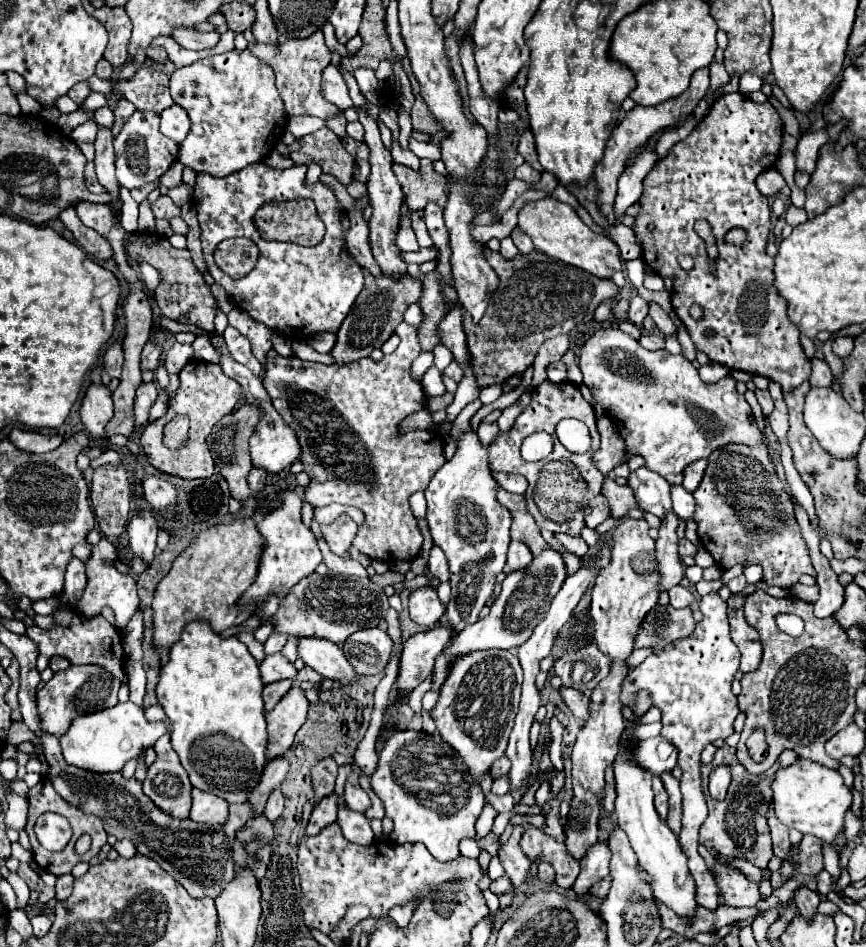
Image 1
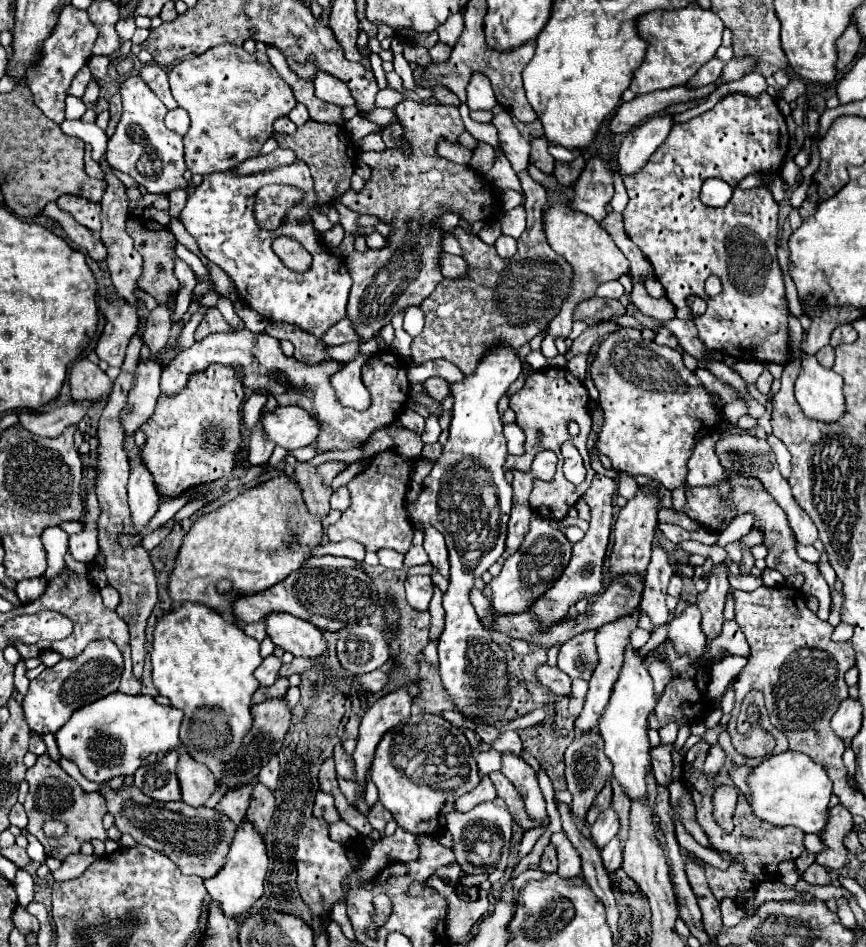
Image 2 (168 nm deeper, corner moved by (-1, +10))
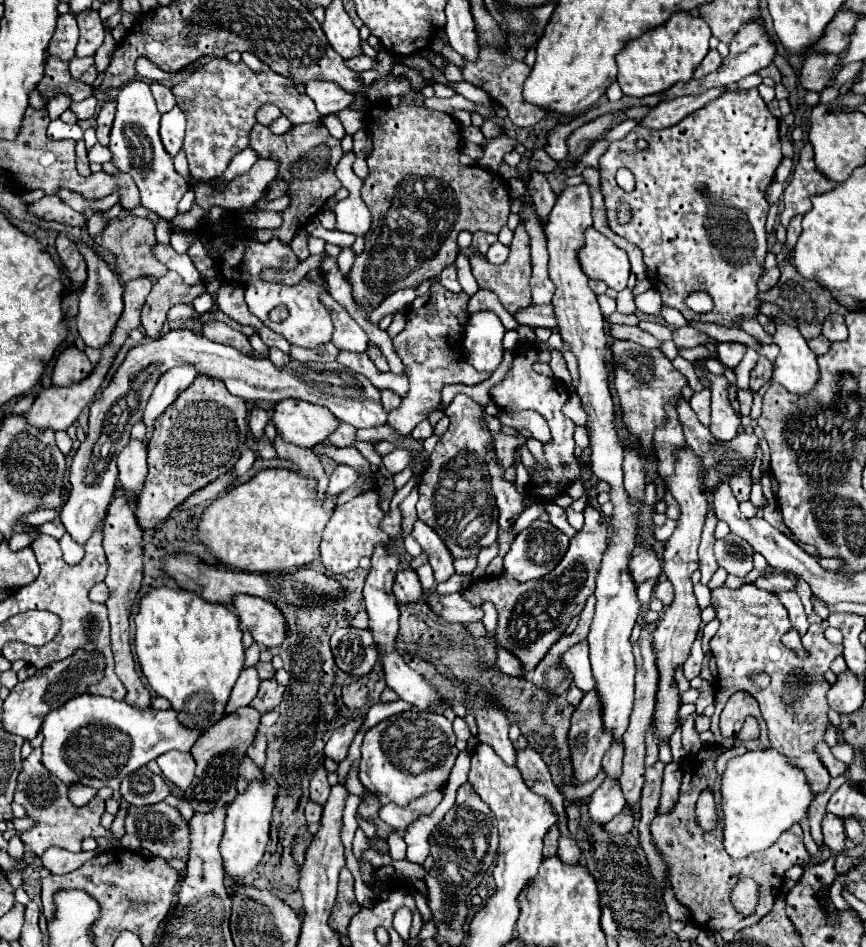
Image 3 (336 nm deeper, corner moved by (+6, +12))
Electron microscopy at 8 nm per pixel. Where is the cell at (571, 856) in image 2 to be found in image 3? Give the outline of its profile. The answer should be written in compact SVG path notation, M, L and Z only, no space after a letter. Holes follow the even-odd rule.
M560 838L560 842L558 842L558 852L556 852L556 856L564 862L564 864L568 864L568 866L572 866L572 864L578 864L580 862L580 856L582 856L582 852L580 852L580 848L578 848L578 844L572 840L572 838Z

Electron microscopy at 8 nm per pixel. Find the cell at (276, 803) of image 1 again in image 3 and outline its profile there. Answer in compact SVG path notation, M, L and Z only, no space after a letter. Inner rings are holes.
M258 732L256 734L256 740L254 740L254 744L248 748L248 758L260 768L260 770L264 770L264 764L266 764L266 736L262 734L262 732Z

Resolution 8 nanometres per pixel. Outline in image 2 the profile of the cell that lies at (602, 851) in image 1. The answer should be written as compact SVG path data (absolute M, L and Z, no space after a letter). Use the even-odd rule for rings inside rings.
M609 806L607 810L603 810L595 824L591 826L591 834L593 834L593 840L597 844L597 848L603 848L615 834L619 832L619 818L615 814L615 810Z

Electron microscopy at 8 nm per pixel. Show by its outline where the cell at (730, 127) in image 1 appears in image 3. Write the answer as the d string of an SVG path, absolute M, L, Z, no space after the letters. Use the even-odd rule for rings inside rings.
M756 88L724 92L722 96L708 102L708 106L688 114L668 130L648 132L644 128L636 128L626 138L610 144L606 154L600 158L600 182L610 228L642 250L644 264L648 268L648 280L652 288L660 292L666 306L680 310L684 316L688 316L688 320L714 322L726 328L736 328L742 320L752 320L758 316L758 308L762 304L758 298L758 280L764 272L764 258L768 254L768 234L764 228L768 202L764 194L774 180L780 160L780 122L766 108L766 102ZM638 138L644 138L648 148L640 150L636 146ZM618 168L628 168L636 176L634 192L624 192L616 184ZM702 186L708 186L712 194L710 198L700 194ZM620 204L630 208L630 220L626 224L620 224L616 216ZM694 292L710 294L714 308L706 314L692 312L686 306L686 298Z

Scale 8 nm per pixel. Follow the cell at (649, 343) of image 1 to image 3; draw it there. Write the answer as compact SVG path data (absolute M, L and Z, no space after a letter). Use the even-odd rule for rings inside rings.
M680 328L680 330L674 330L672 334L672 340L676 344L676 348L694 348L698 344L702 344L700 340L700 332L696 332L694 328Z

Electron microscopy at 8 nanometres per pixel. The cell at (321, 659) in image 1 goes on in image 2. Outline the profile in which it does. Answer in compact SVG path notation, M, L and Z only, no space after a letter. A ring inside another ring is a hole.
M287 612L267 614L265 630L275 646L291 652L293 656L317 658L325 652L325 640L321 636L321 630L311 622L305 622Z

